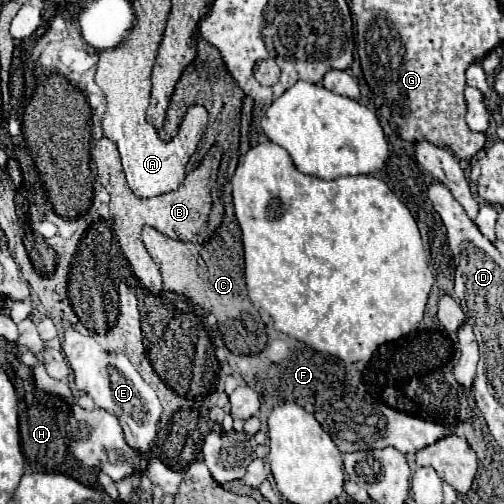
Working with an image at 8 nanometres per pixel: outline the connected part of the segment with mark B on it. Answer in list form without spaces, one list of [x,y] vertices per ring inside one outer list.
[[[108,138],[98,140],[98,144],[96,144],[94,152],[92,152],[92,158],[96,162],[100,182],[110,192],[110,212],[112,212],[112,220],[114,220],[114,232],[118,236],[120,248],[122,248],[124,256],[128,258],[134,274],[140,278],[140,282],[150,292],[160,292],[162,290],[162,276],[160,276],[160,270],[156,268],[156,262],[148,256],[144,244],[140,242],[142,226],[146,226],[146,224],[154,226],[158,232],[168,234],[174,240],[194,240],[198,236],[198,230],[208,222],[208,214],[210,214],[212,205],[211,184],[216,176],[216,174],[213,174],[218,172],[221,157],[222,155],[218,149],[212,147],[204,156],[202,164],[184,178],[184,182],[182,182],[182,186],[178,190],[144,200],[144,198],[138,198],[128,188],[122,166],[120,166],[120,156],[118,156],[116,144],[112,140],[108,140]]]

